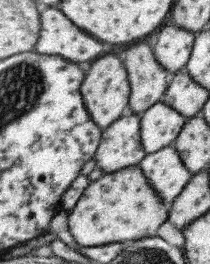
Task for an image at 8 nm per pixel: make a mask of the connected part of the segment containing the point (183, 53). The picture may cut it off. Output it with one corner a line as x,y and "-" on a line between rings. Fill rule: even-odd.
164,26
156,34
151,48
153,57
169,74
176,73
187,63
194,33
180,27

